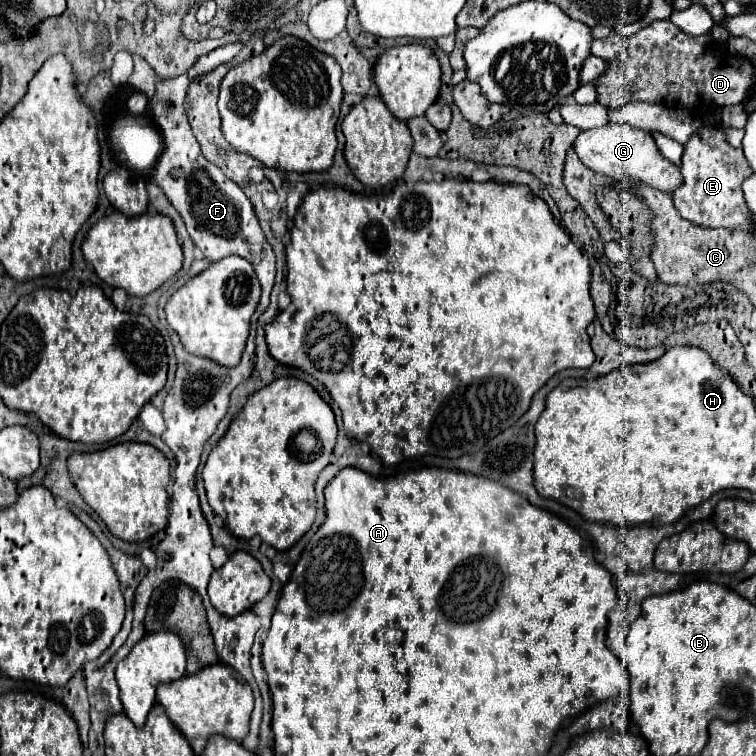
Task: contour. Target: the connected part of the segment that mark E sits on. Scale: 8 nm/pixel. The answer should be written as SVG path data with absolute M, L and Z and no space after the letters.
M704 125L702 129L698 129L698 133L690 137L690 141L684 145L680 171L684 175L684 181L672 193L672 201L682 219L696 227L712 229L738 229L746 225L750 211L744 203L742 183L752 175L752 169L742 149L730 147L718 127Z

